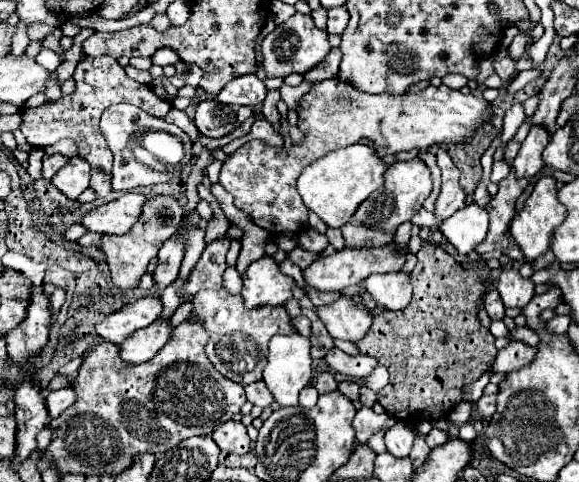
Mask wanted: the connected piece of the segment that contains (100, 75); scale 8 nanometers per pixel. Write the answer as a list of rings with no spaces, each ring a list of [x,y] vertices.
[[[83,55],[75,67],[77,89],[73,95],[63,95],[55,103],[45,103],[37,109],[23,109],[21,131],[31,147],[45,149],[61,139],[73,139],[77,143],[77,155],[91,165],[91,189],[95,195],[109,195],[111,191],[111,163],[113,155],[109,153],[105,139],[99,133],[99,117],[113,103],[133,103],[143,111],[165,117],[171,109],[171,101],[157,97],[149,85],[141,85],[127,77],[125,69],[113,57],[89,57]]]

